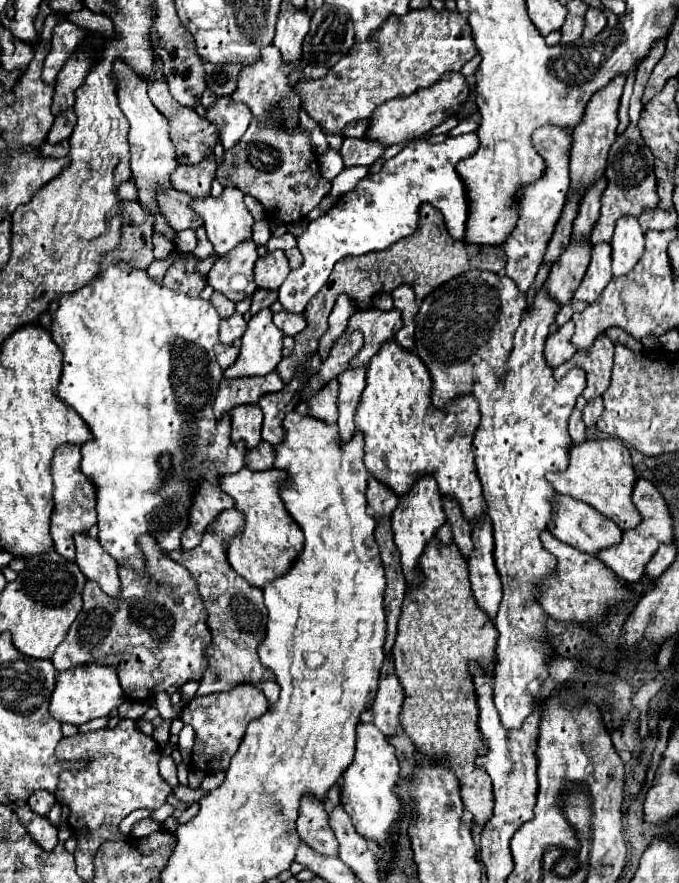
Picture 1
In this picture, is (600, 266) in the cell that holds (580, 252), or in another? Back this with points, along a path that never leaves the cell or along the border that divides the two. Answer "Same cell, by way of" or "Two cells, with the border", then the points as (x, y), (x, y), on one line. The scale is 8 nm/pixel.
Two cells, with the border (573, 301), (574, 290), (580, 285), (590, 265), (593, 245)

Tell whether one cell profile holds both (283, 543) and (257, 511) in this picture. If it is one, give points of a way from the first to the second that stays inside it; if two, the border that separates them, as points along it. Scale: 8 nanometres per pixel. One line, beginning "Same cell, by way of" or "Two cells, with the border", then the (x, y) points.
Same cell, by way of (265, 528)

